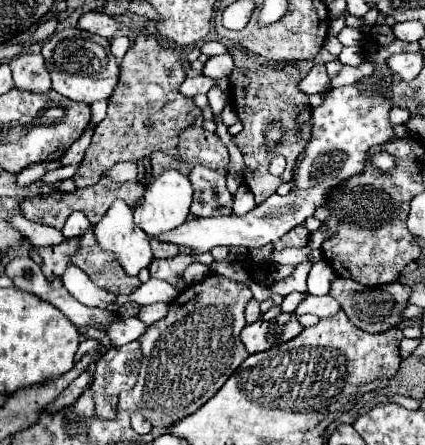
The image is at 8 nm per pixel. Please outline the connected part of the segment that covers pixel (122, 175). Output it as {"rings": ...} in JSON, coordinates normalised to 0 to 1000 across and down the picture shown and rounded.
{"rings":[[[278,366],[268,380],[249,384],[242,398],[264,398],[273,409],[320,404],[325,371],[320,366]]]}

